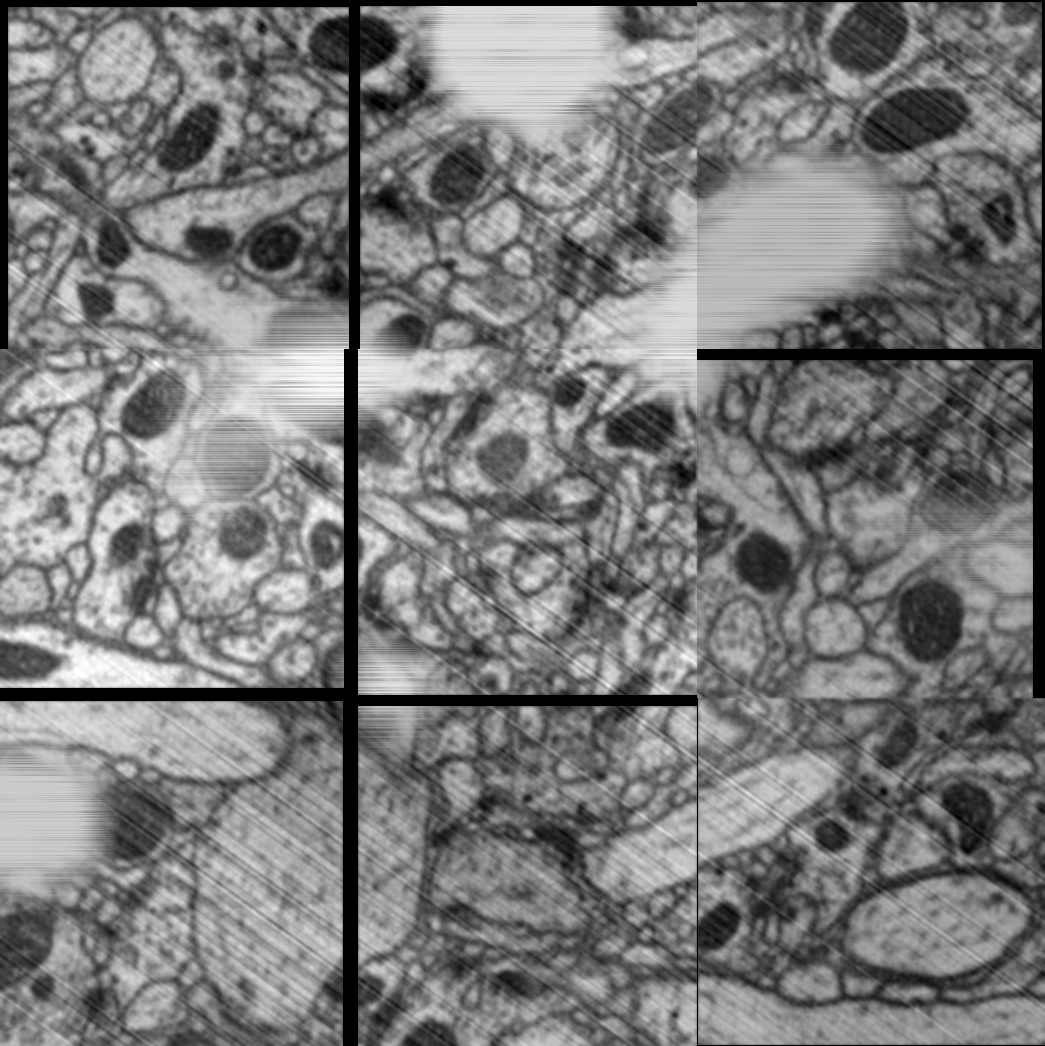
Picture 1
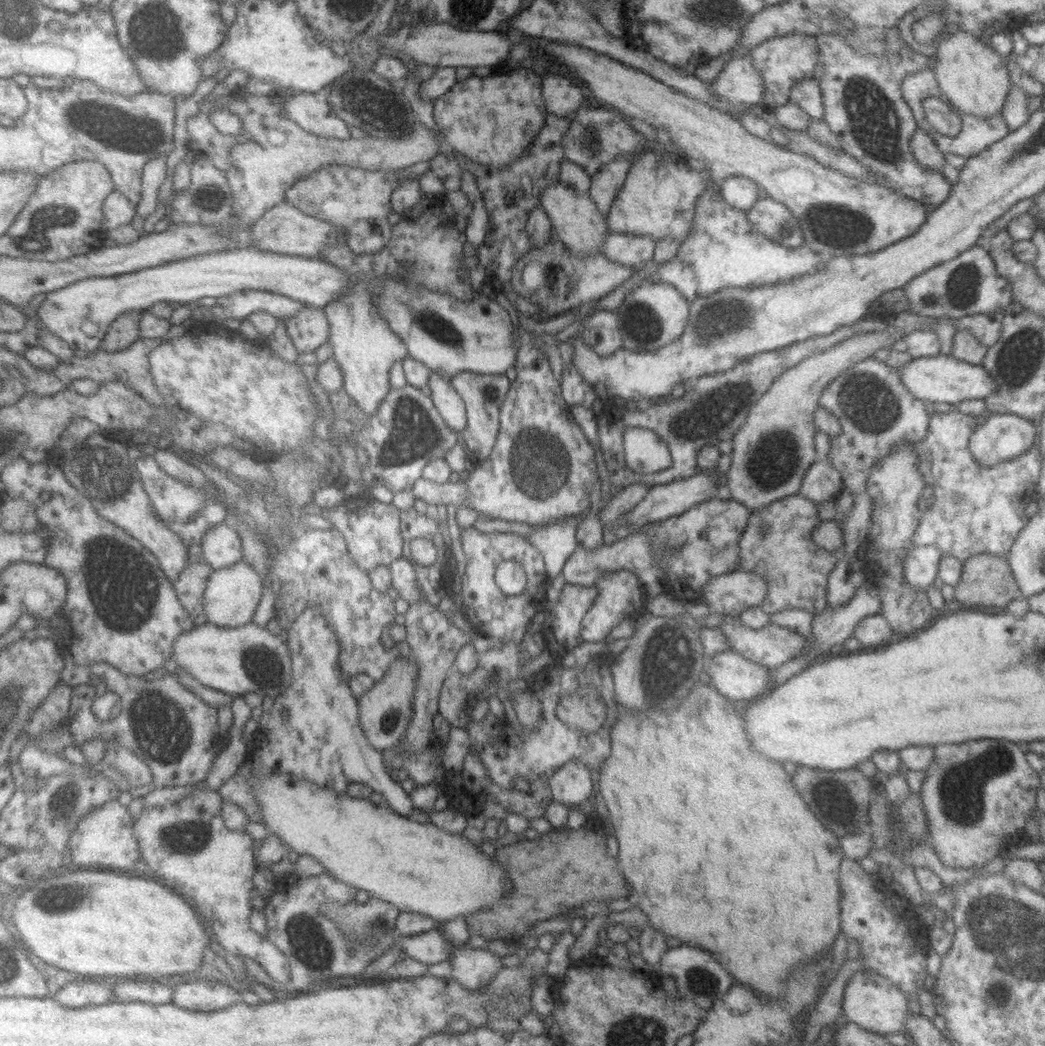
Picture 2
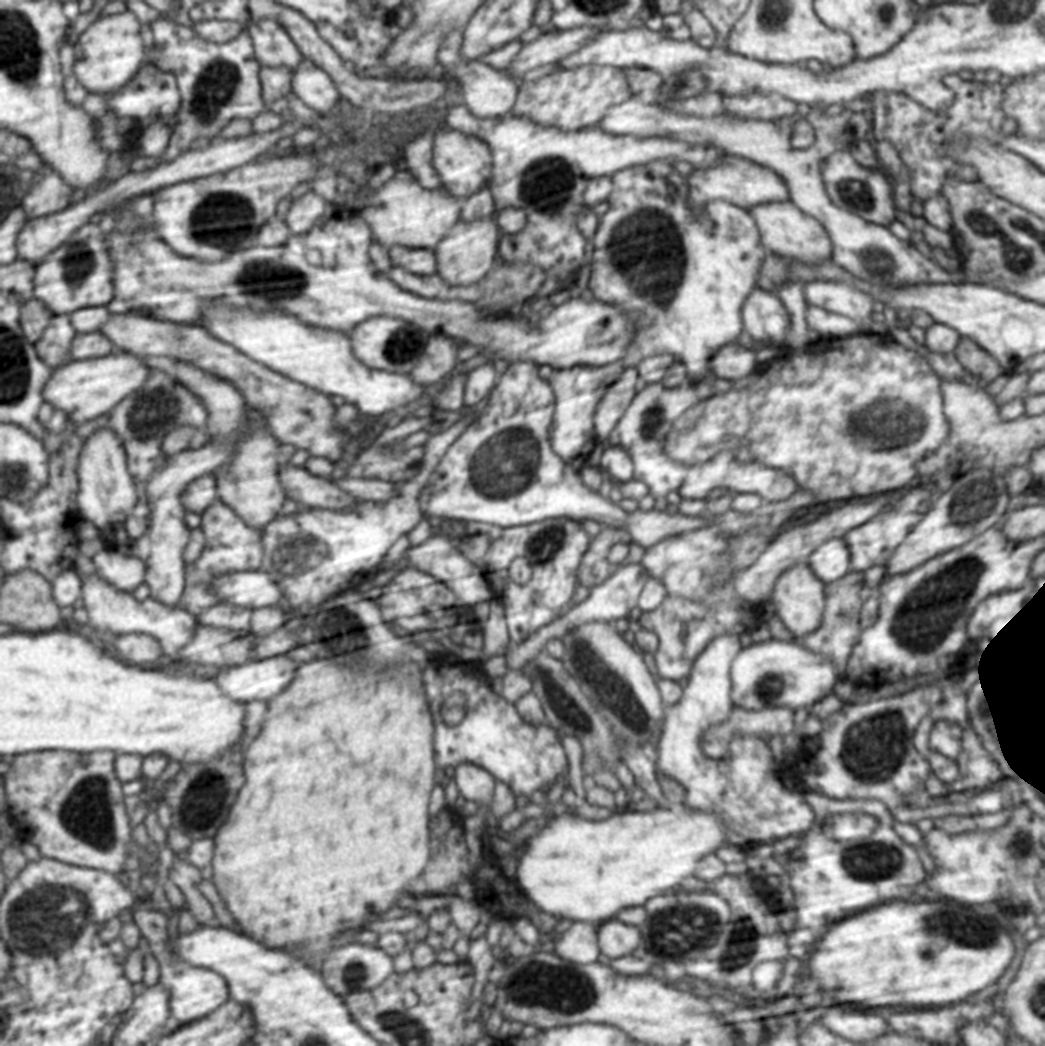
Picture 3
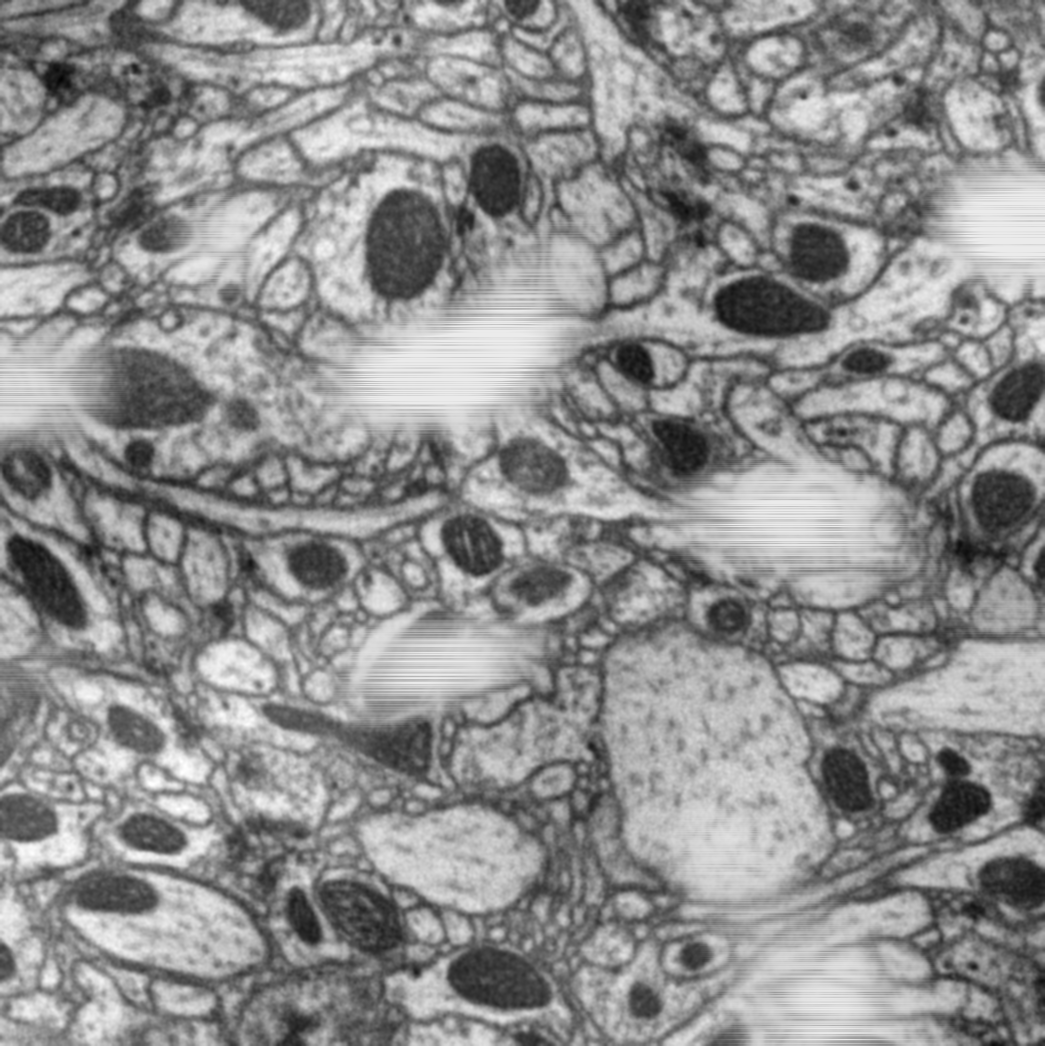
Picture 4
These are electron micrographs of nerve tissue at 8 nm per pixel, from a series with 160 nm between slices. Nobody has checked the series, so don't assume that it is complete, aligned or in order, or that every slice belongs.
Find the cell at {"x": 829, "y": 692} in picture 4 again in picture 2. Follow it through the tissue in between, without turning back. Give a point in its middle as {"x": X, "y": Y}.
{"x": 736, "y": 678}

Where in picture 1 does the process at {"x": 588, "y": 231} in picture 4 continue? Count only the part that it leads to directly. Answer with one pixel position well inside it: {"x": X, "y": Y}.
{"x": 393, "y": 239}

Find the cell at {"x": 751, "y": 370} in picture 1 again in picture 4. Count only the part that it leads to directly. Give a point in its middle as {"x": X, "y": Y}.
{"x": 288, "y": 286}

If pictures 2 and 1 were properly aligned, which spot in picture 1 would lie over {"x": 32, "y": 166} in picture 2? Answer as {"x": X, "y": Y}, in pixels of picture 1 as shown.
{"x": 1009, "y": 160}

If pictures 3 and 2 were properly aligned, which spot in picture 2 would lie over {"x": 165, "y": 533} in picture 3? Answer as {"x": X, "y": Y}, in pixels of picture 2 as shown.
{"x": 844, "y": 518}

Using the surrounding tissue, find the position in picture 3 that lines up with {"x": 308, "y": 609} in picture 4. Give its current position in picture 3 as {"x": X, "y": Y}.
{"x": 683, "y": 613}

